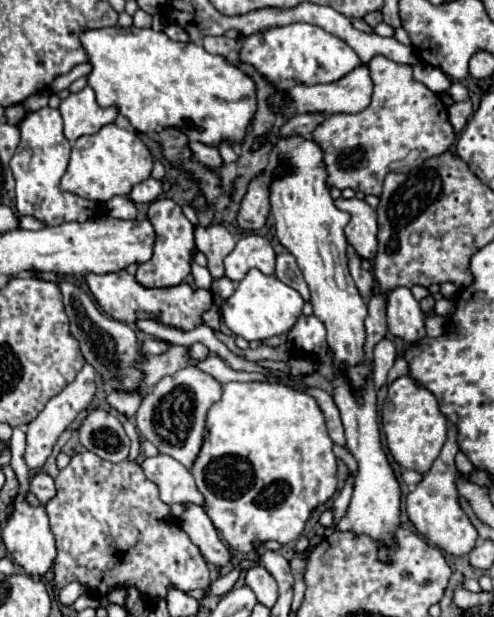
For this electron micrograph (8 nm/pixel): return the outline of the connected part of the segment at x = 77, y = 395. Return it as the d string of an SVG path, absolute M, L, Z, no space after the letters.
M85 364L83 370L77 374L77 378L75 378L61 394L53 396L53 398L45 404L45 408L41 410L41 414L39 414L33 422L27 424L27 448L25 448L25 456L23 456L23 458L25 458L25 462L27 462L27 466L29 466L31 470L43 468L43 464L45 464L45 460L49 458L49 454L51 454L51 450L53 450L57 438L67 430L67 426L69 426L83 410L89 408L89 404L93 402L93 396L95 396L95 380L93 380L93 378L95 378L93 366Z

